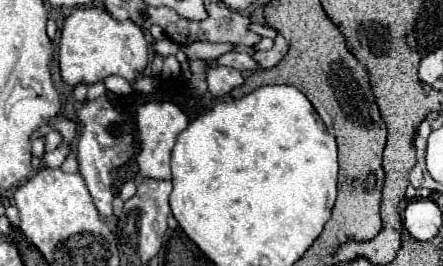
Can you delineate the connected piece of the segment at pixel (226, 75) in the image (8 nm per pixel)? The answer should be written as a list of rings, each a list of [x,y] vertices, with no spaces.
[[[216,66],[216,68],[208,70],[208,90],[218,98],[226,96],[232,88],[240,86],[242,82],[244,82],[244,78],[236,68]]]

